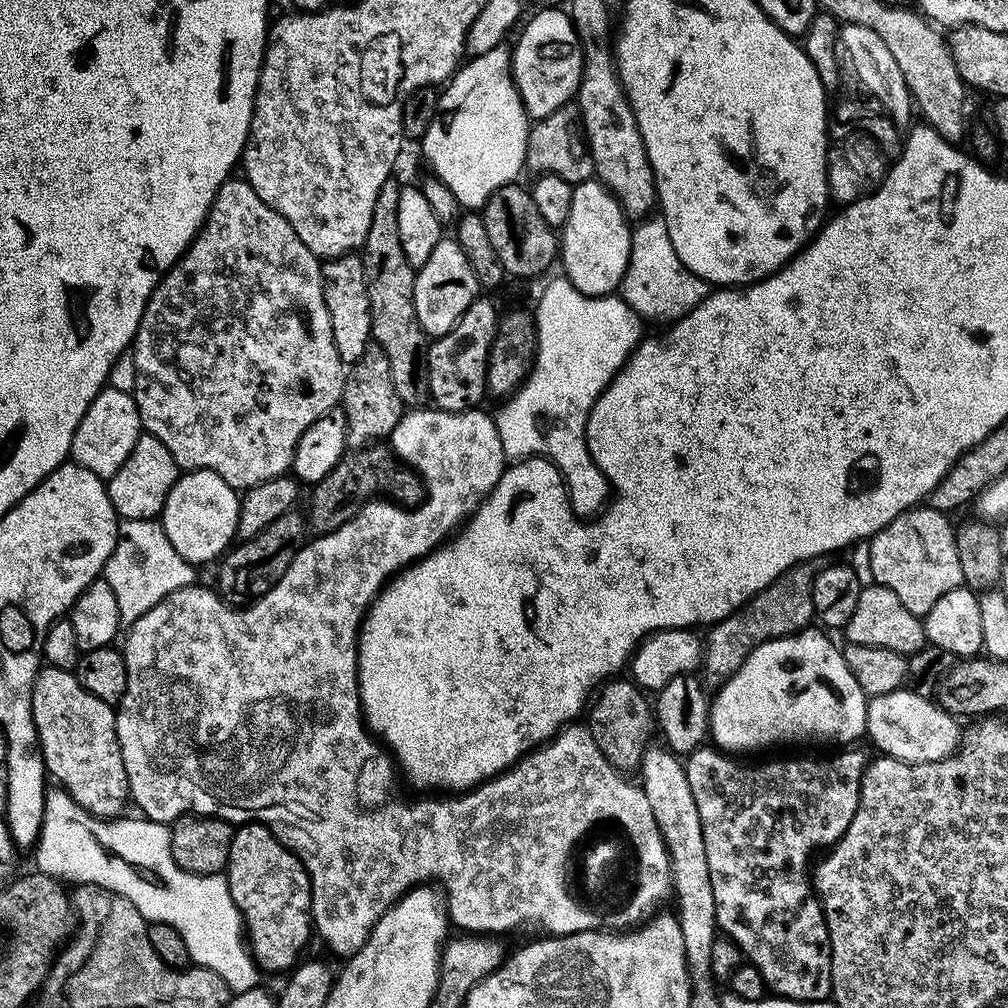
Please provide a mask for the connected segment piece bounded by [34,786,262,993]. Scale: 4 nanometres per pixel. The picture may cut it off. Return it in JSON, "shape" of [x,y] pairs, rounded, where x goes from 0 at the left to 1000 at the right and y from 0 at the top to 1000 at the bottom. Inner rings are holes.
{"shape":[[[59,780],[49,781],[46,788],[46,804],[42,808],[42,823],[34,839],[36,845],[35,864],[53,869],[61,875],[77,877],[96,877],[121,891],[125,891],[141,907],[144,913],[153,917],[168,917],[181,927],[185,942],[188,942],[190,956],[212,962],[224,974],[231,985],[243,984],[259,975],[259,961],[256,959],[247,938],[244,936],[242,910],[236,899],[228,891],[226,870],[222,867],[213,869],[193,869],[181,863],[173,855],[169,843],[171,823],[168,818],[158,817],[146,812],[123,813],[112,812],[101,813],[79,802],[69,792],[69,788]]]}

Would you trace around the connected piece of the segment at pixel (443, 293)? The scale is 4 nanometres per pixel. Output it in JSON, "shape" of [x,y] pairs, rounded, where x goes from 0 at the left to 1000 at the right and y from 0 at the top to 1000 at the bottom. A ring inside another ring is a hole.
{"shape":[[[438,236],[435,244],[431,244],[427,256],[423,256],[421,263],[414,269],[411,280],[411,308],[422,334],[432,335],[443,331],[472,299],[476,289],[476,281],[474,276],[470,276],[470,268],[466,268],[466,260],[462,260],[462,252],[458,252],[458,244],[454,244],[450,236]]]}

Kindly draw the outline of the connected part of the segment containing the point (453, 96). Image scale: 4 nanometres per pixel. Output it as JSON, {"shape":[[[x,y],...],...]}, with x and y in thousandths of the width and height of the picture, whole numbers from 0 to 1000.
{"shape":[[[503,47],[463,62],[457,63],[439,84],[419,145],[428,174],[446,185],[446,192],[457,207],[476,208],[492,188],[509,182],[521,166],[526,116],[508,79],[508,54]]]}

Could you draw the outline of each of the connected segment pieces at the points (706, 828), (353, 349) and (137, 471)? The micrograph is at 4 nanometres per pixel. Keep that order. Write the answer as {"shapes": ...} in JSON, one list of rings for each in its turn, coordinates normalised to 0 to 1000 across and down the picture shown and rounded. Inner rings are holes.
{"shapes":[[[[695,740],[682,747],[679,754],[681,776],[685,776],[685,788],[688,788],[692,812],[696,812],[696,831],[700,831],[700,859],[704,859],[704,883],[708,883],[711,922],[717,928],[719,925],[742,947],[739,948],[741,955],[747,956],[752,966],[756,966],[759,981],[780,992],[821,992],[825,987],[825,939],[817,900],[813,897],[813,891],[810,888],[807,874],[804,872],[804,858],[807,856],[806,848],[813,841],[824,841],[832,835],[835,827],[839,827],[851,804],[855,768],[862,755],[862,751],[856,750],[851,743],[849,740],[841,740],[836,744],[826,745],[829,746],[826,750],[794,750],[791,754],[758,754],[755,758],[733,758],[729,749],[719,748],[709,740]]],[[[357,252],[334,254],[320,259],[321,299],[327,312],[327,327],[331,331],[331,347],[343,363],[348,363],[359,355],[369,336],[369,316],[367,315],[367,296],[361,267],[361,255]]],[[[140,431],[129,446],[129,454],[117,462],[113,471],[106,473],[107,493],[116,513],[122,516],[155,516],[162,509],[163,499],[181,466],[173,458],[169,446],[157,438],[157,435]]]]}

